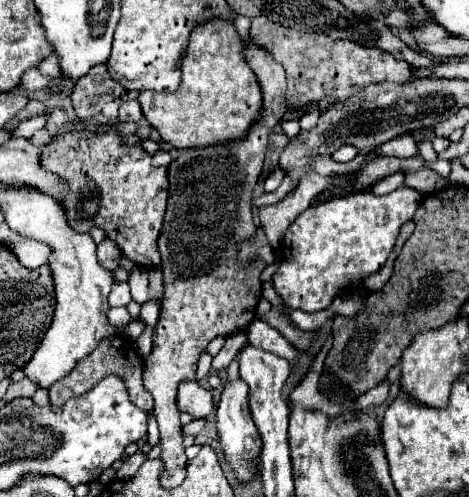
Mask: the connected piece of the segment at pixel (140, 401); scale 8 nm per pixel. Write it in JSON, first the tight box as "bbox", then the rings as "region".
{"bbox":[48,337,154,413],"region":[[[104,337],[104,339],[98,343],[98,347],[96,347],[86,359],[82,359],[82,361],[76,365],[76,369],[74,369],[68,377],[64,377],[62,381],[58,381],[56,385],[50,387],[50,391],[48,391],[50,403],[56,405],[56,407],[58,407],[58,405],[64,405],[68,399],[86,393],[86,391],[88,391],[90,387],[94,387],[102,377],[106,377],[106,375],[110,375],[110,373],[116,373],[116,375],[120,375],[120,377],[124,379],[124,383],[126,383],[126,387],[128,387],[128,391],[130,391],[130,399],[132,399],[138,407],[142,407],[146,413],[150,413],[152,407],[154,407],[154,399],[150,397],[150,393],[148,393],[146,387],[142,385],[142,365],[144,365],[144,361],[142,361],[142,357],[138,355],[138,349],[136,349],[134,341],[130,341],[128,337]]]}

